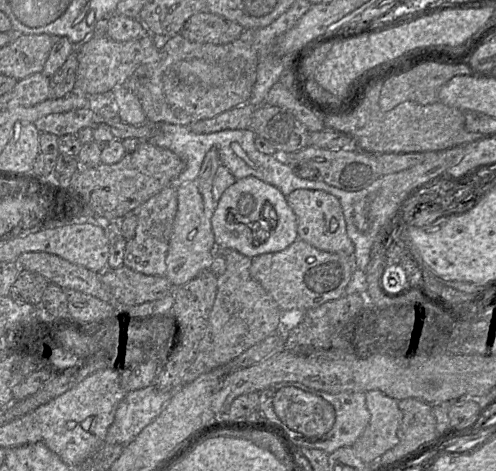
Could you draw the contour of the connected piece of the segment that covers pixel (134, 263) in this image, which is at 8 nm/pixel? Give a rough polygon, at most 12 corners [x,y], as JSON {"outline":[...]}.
{"outline":[[169,185],[138,208],[124,266],[166,275],[177,205]]}

